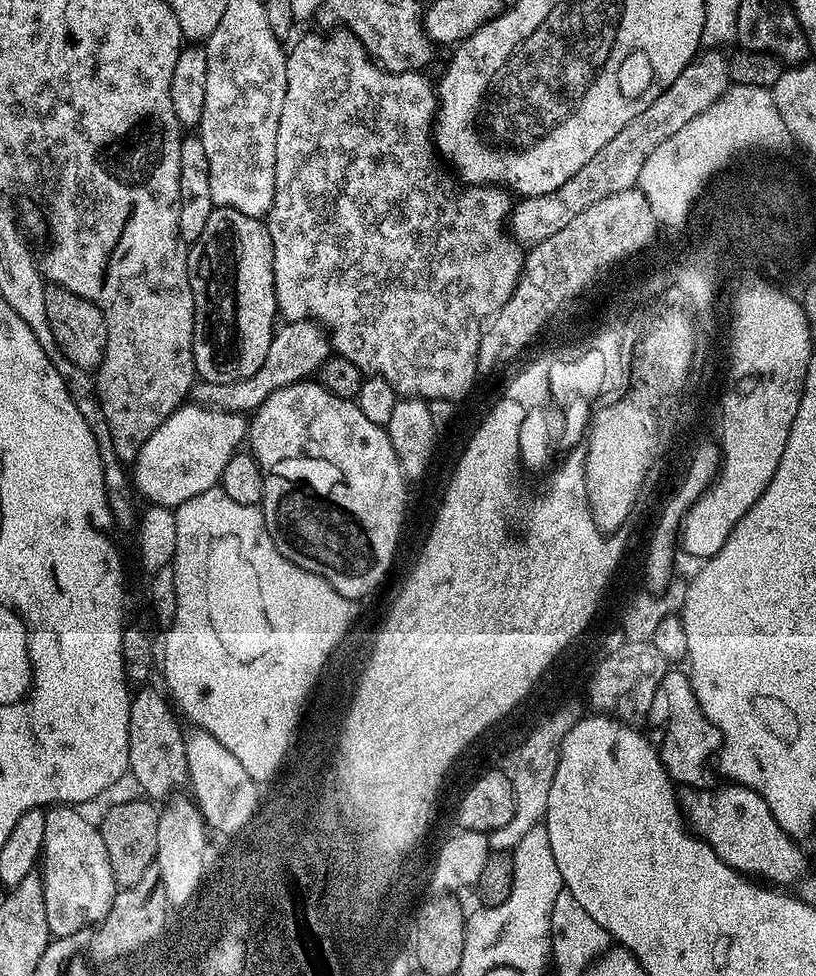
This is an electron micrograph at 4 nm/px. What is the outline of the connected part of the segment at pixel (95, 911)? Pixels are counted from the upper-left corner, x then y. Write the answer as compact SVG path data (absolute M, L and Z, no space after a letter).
M72 806L49 807L44 816L42 875L49 930L53 937L75 938L84 928L99 925L106 918L118 889L99 828L81 819Z

